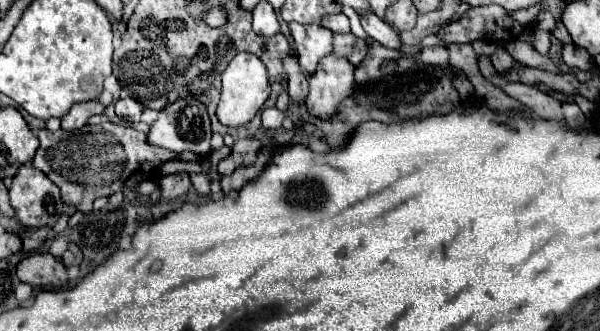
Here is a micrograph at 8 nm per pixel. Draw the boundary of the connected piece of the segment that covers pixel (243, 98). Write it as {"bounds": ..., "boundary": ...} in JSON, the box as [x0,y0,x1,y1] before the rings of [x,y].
{"bounds":[217,53,271,127],"boundary":[[[237,53],[235,59],[229,63],[229,67],[223,71],[223,93],[217,107],[217,117],[227,127],[239,127],[249,123],[255,113],[263,107],[263,103],[269,99],[271,87],[269,87],[269,75],[267,69],[253,53]]]}

